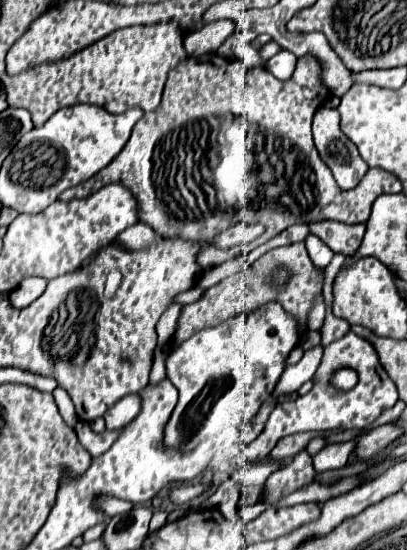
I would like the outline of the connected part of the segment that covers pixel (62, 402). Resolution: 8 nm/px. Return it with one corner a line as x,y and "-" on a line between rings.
58,386
52,394
54,394
54,398
56,398
56,404
58,404
58,408
60,408
60,414
62,414
64,422
66,422
70,428
74,428
74,426
76,426
76,422
78,422
78,418
76,418
74,404
72,404
72,400
70,400
68,392
66,392
66,390
62,390
62,388

